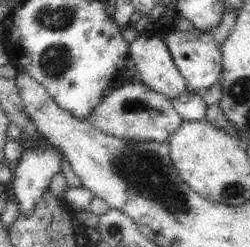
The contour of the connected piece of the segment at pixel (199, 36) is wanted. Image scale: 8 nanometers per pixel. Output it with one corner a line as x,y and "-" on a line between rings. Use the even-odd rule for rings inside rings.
155,23
149,25
145,33
158,33
163,37
163,42
167,45
168,51
174,60
176,69
182,74
187,85
190,85
196,92
199,89
208,89
214,83
218,83
221,76
221,67
223,66
223,57
221,54
220,42
214,39
214,34
204,33
203,31
192,28
188,31
181,31
176,26
165,28
156,28

